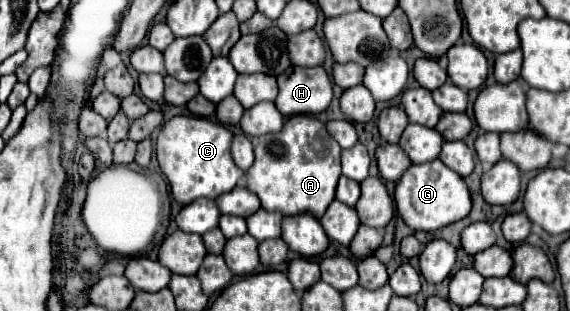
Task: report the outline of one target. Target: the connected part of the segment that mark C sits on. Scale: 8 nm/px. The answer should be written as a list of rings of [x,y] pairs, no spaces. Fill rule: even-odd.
[[[174,116],[162,126],[156,140],[156,156],[176,202],[186,206],[196,198],[218,198],[236,186],[244,172],[234,166],[230,156],[232,138],[232,132],[224,124],[198,116]]]

